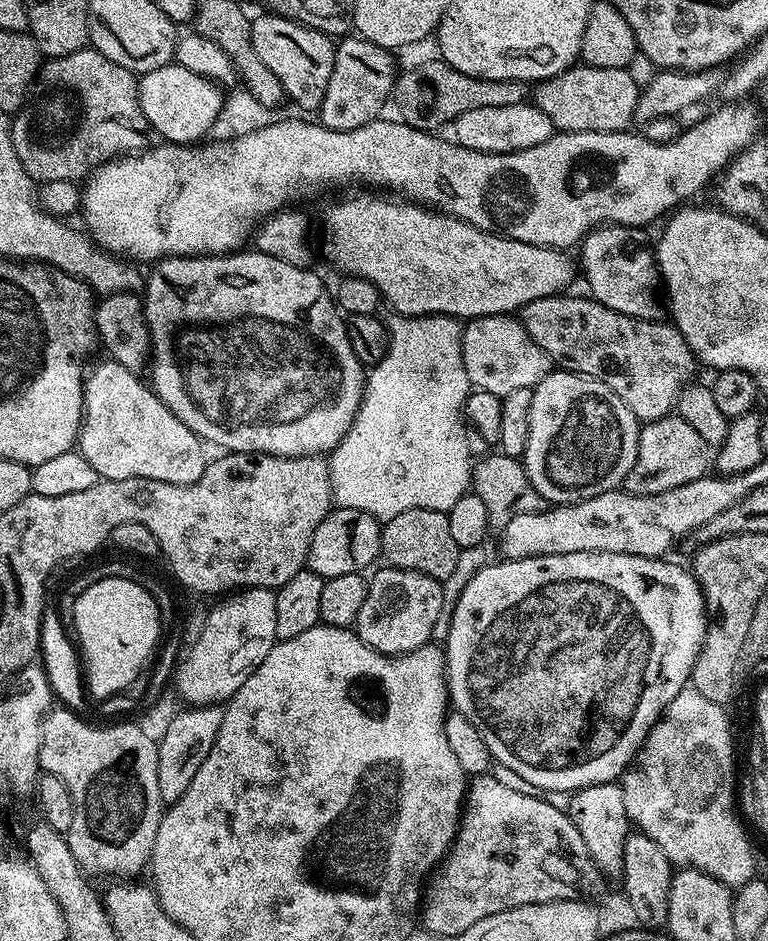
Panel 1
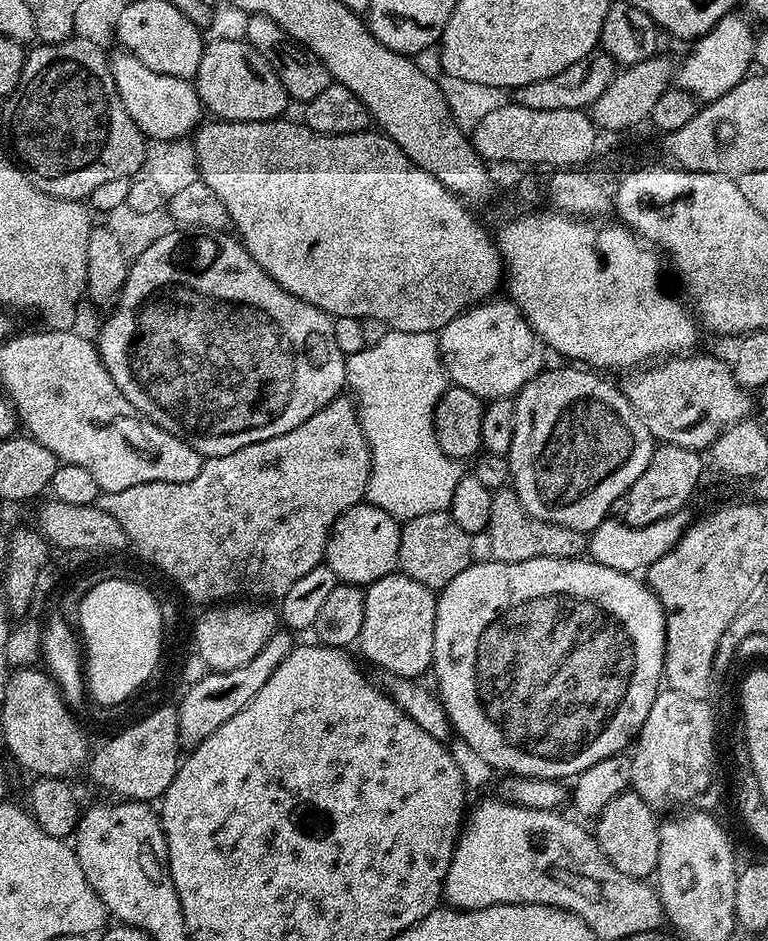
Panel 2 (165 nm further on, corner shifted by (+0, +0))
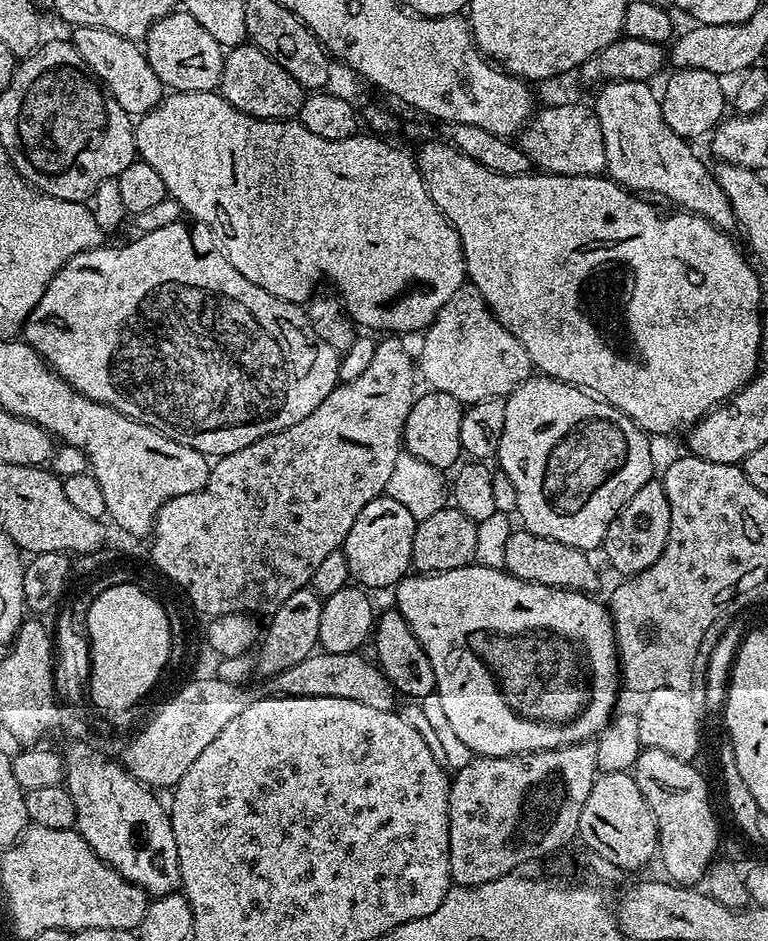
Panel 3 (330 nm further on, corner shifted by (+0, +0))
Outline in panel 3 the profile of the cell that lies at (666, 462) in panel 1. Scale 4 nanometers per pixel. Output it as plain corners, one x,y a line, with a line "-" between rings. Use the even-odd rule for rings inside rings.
653,478
622,506
622,510
610,522
608,533
602,545
602,552
608,555
612,568
621,572
621,577
627,578
645,572
662,554
662,550
668,541
670,534
670,502
666,496
666,490
659,479

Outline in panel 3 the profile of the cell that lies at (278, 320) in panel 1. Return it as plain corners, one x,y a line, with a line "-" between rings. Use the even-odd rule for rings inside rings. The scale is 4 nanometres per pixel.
181,218
153,233
137,235
135,239
121,248
101,246
70,258
70,262
54,274
38,306
34,306
24,323
23,339
67,384
72,385
75,392
174,438
174,442
182,442
182,446
190,446
209,458
219,458
302,422
302,418
309,416
336,389
340,380
340,356
318,338
314,326
308,321
307,311
299,304
291,304
262,290
262,286
254,286
250,278
242,278
226,258
220,241
204,224

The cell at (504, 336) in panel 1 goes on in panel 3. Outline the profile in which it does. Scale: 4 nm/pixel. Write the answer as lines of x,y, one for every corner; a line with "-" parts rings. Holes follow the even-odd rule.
465,282
450,302
442,306
422,339
424,345
420,348
420,356
418,352
418,372
423,383
425,380
429,389
442,394
454,394
465,406
506,398
534,372
526,346
498,322
482,294
470,282

